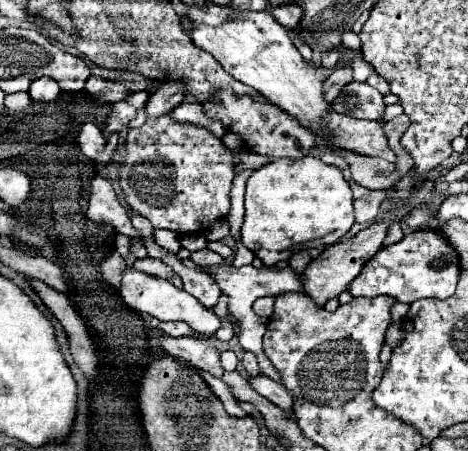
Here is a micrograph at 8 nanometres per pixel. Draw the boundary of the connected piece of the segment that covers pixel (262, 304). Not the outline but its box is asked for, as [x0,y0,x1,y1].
[254,297,274,319]

